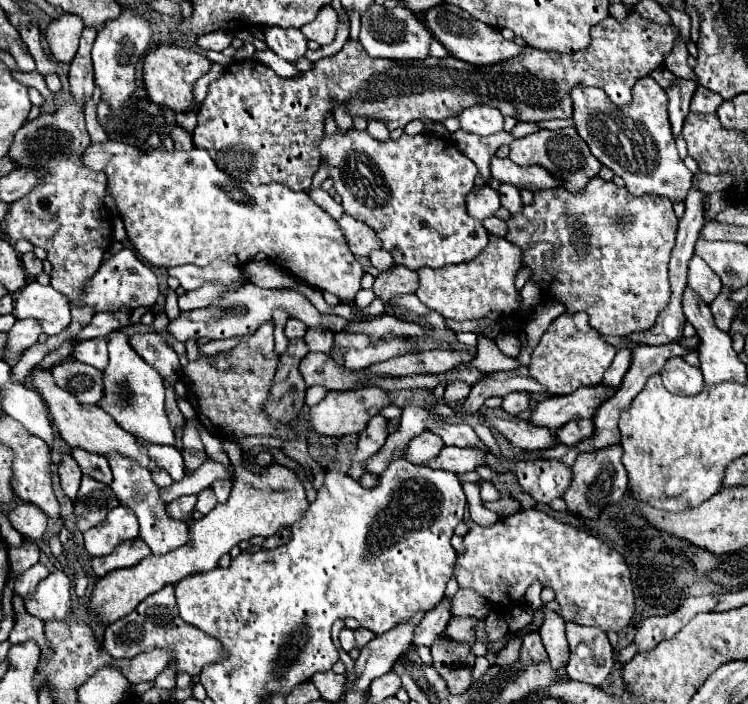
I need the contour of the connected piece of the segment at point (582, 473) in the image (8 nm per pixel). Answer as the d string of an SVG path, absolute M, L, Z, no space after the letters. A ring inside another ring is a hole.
M614 444L614 446L606 446L600 448L596 452L584 452L576 458L574 466L572 466L572 484L564 494L564 500L568 504L568 510L576 516L582 518L598 518L600 510L612 502L620 502L628 490L628 476L626 470L620 462L622 458L622 446Z

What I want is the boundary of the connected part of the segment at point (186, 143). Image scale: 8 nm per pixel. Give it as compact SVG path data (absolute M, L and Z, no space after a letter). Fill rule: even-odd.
M174 126L174 128L172 128L170 138L174 140L174 148L176 148L176 150L184 150L184 152L188 152L188 150L194 148L194 144L192 144L192 136L190 136L184 128L180 128L180 126Z

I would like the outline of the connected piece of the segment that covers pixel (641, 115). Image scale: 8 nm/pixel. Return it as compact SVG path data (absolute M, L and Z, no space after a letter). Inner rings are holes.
M646 76L634 84L632 102L628 106L612 104L606 92L600 88L574 86L570 90L570 98L572 98L572 120L576 124L576 130L580 132L580 138L590 146L590 152L604 166L608 166L616 176L622 176L626 180L626 188L632 196L658 194L658 196L668 196L672 202L686 198L692 186L692 172L680 160L676 144L674 144L674 136L672 136L672 130L668 124L668 112L666 112L668 98L664 96L664 90L652 78Z

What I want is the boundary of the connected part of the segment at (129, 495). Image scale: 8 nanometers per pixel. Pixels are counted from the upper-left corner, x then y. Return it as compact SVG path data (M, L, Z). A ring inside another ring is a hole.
M108 452L106 458L108 458L108 464L110 464L112 474L114 474L114 480L112 480L110 488L114 490L116 498L120 500L120 504L132 508L134 514L138 516L140 536L150 546L152 554L154 556L168 554L170 550L180 548L182 544L188 544L190 542L190 538L188 538L188 524L180 522L180 520L174 520L174 518L170 518L166 514L166 510L164 510L166 504L158 496L158 486L152 482L150 470L144 468L140 462L128 458L128 456L120 456L118 452Z

